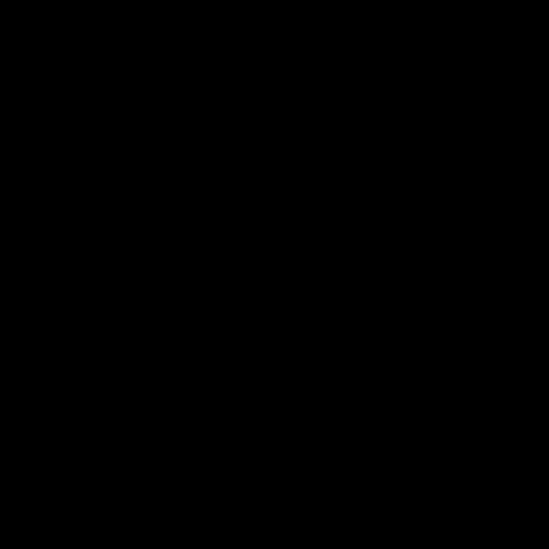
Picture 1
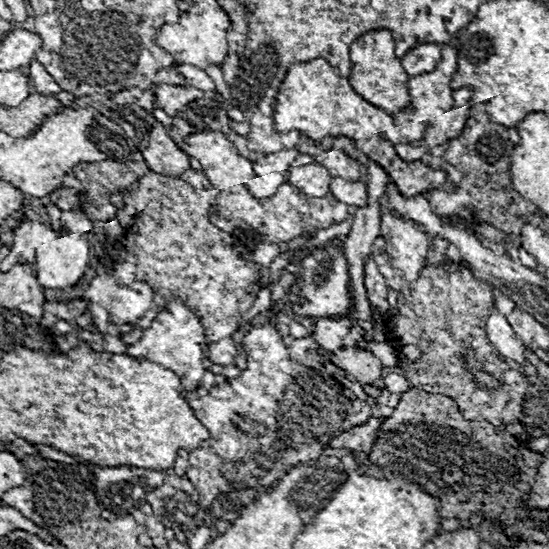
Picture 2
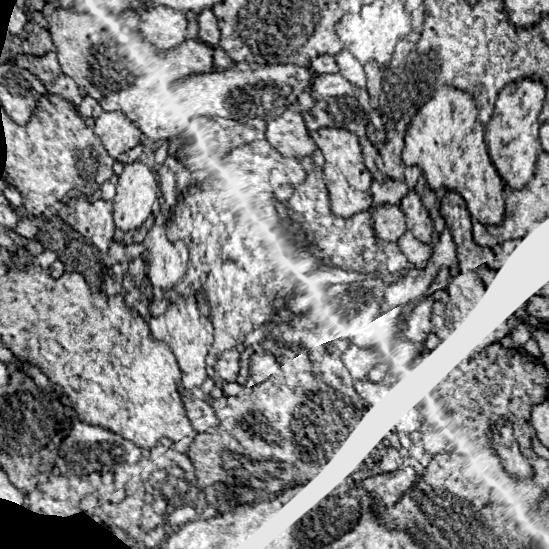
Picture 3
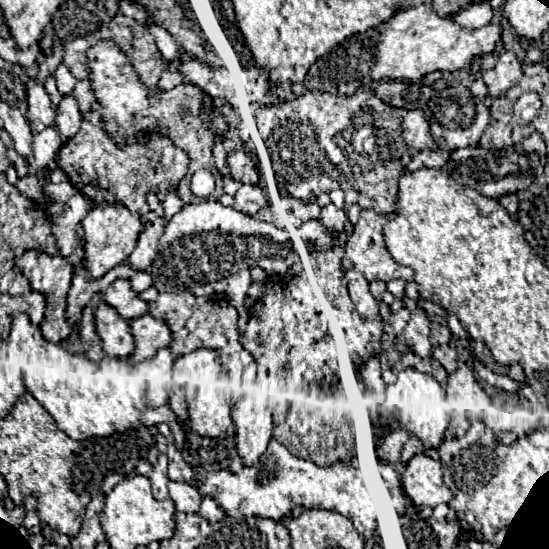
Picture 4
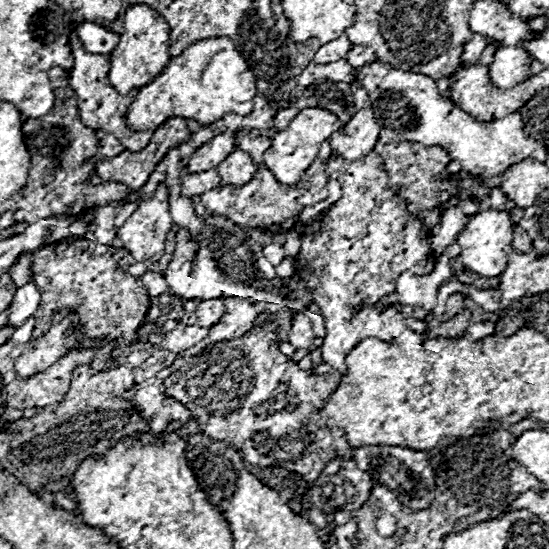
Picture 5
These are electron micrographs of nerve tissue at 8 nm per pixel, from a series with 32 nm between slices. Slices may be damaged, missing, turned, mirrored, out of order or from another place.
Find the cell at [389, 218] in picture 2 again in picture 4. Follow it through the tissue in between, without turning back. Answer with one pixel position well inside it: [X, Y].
[110, 231]

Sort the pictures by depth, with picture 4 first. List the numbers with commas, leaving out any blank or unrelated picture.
4, 5, 3, 2

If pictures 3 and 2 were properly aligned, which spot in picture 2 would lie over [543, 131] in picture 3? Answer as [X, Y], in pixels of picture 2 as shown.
[406, 61]

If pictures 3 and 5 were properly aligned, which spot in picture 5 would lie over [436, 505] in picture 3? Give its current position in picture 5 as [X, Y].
[112, 419]

